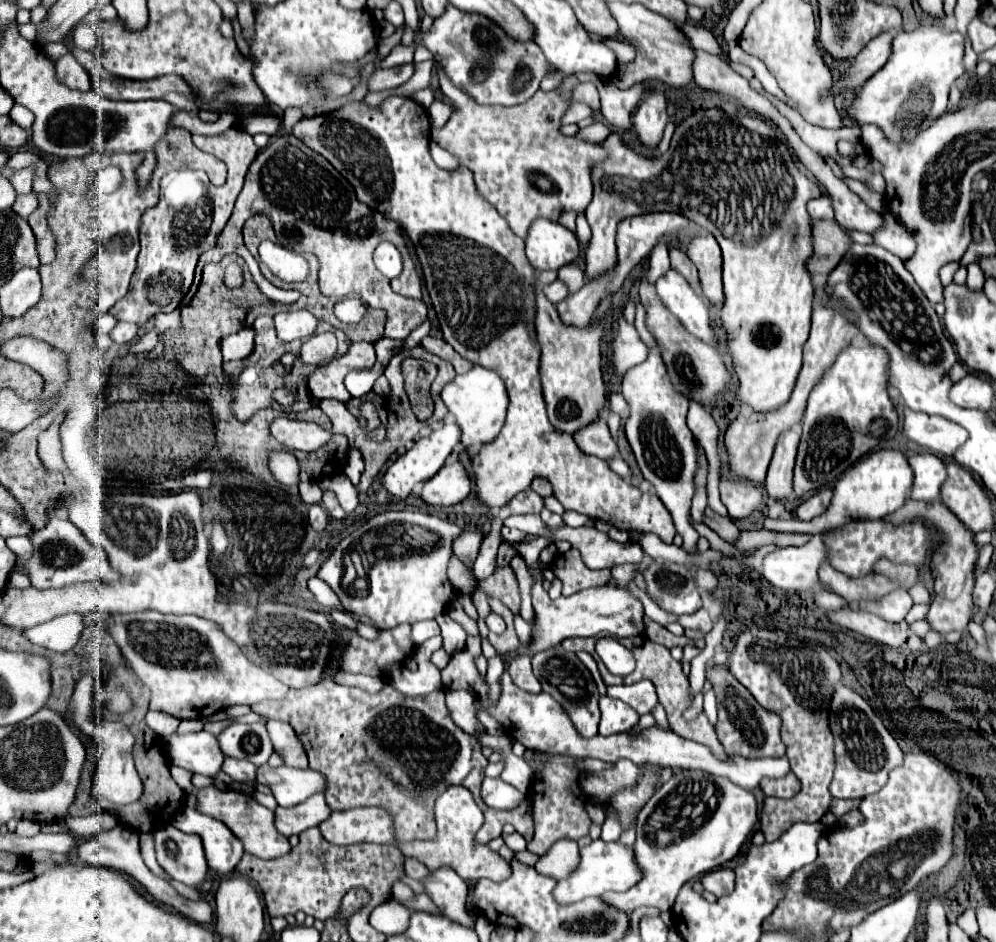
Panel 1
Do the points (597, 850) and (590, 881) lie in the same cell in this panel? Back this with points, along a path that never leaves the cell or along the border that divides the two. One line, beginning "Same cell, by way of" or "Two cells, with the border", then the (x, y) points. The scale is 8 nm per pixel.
Same cell, by way of (588, 857)

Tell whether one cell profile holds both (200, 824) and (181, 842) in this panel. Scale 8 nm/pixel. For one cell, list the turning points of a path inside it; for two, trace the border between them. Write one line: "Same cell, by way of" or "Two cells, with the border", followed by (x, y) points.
Two cells, with the border (172, 824), (184, 833), (195, 833), (200, 836), (210, 873)

